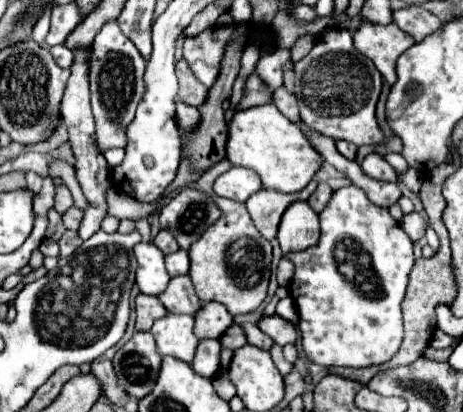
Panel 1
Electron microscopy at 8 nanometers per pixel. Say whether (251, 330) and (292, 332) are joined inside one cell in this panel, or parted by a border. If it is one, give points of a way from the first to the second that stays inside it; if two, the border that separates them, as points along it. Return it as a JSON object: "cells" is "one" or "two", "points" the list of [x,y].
{"cells":"two","points":[[257,325],[268,337],[270,337],[271,340],[274,340],[275,344]]}

